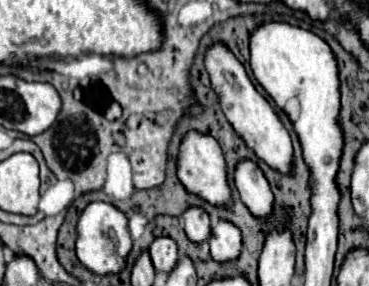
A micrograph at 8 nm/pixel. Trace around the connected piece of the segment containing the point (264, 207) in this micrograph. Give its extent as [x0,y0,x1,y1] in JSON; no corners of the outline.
[234,162,274,216]

